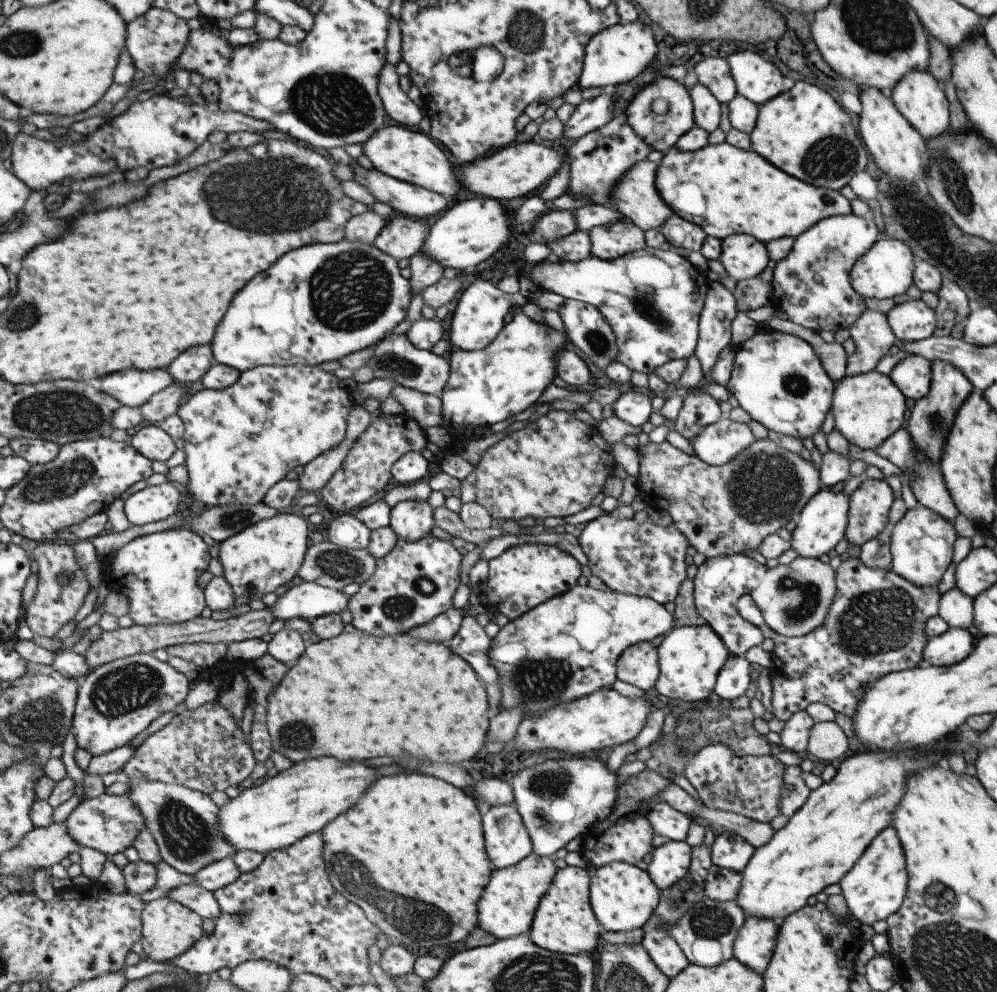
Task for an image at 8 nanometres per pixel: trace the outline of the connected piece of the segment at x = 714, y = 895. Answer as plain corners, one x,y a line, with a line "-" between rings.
712,865
705,876
703,894
713,901
735,901
741,873

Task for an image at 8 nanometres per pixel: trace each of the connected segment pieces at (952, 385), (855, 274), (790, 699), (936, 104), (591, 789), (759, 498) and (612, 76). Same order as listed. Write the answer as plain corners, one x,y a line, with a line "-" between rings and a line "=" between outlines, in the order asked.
941,360
930,362
930,386
927,395
913,404
904,426
911,436
911,446
915,446
915,450
919,450
919,454
923,454
923,458
927,458
931,466
940,468
939,458
943,454
943,444
947,442
955,414
971,392
972,384
955,366
=
887,238
876,241
869,251
859,256
853,264
850,275
851,288
862,298
885,300
901,296
913,284
913,260
912,251
903,241
=
857,559
843,560
834,571
836,592
823,624
801,637
785,637
773,632
762,620
762,616
749,595
742,595
735,604
737,614
761,630
763,638
773,641
771,681
771,715
777,720
787,721
791,714
805,711
812,703
825,704
833,713
851,717
859,698
877,678
889,672
912,669
922,665
923,648
928,642
924,627
929,618
937,615
940,598
936,586
919,588
899,578
895,572
865,567
=
927,69
912,70
910,73
905,73
888,95
899,114
907,120
907,124
909,124
923,140
935,138
935,136
943,134
949,127
948,101
946,95
944,94
941,83
937,82
=
565,756
539,762
531,768
519,770
512,781
515,806
522,823
529,832
533,853
539,857
551,856
555,850
606,821
611,806
617,801
617,774
605,767
600,757
=
755,439
739,458
723,466
704,464
699,458
689,456
677,448
672,448
669,442
653,444
636,449
639,457
639,474
637,483
639,495
651,510
663,510
669,514
678,532
687,538
688,546
693,546
697,553
707,558
740,554
745,550
756,550
763,538
774,534
777,529
785,527
787,522
803,509
807,500
814,496
821,488
819,474
811,461
803,460
797,454
783,450
769,440
=
640,21
617,23
595,33
585,45
583,53
583,70
579,88
602,86
613,89
617,84
623,84
635,78
639,72
655,62
655,40
651,29

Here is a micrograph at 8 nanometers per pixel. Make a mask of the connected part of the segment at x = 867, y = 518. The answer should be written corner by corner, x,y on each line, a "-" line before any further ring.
865,478
848,496
845,540
849,544
860,546
875,538
886,528
893,501
892,491
883,479

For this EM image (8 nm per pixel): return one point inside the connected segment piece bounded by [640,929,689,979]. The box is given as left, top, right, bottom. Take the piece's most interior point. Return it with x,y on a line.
659,946

